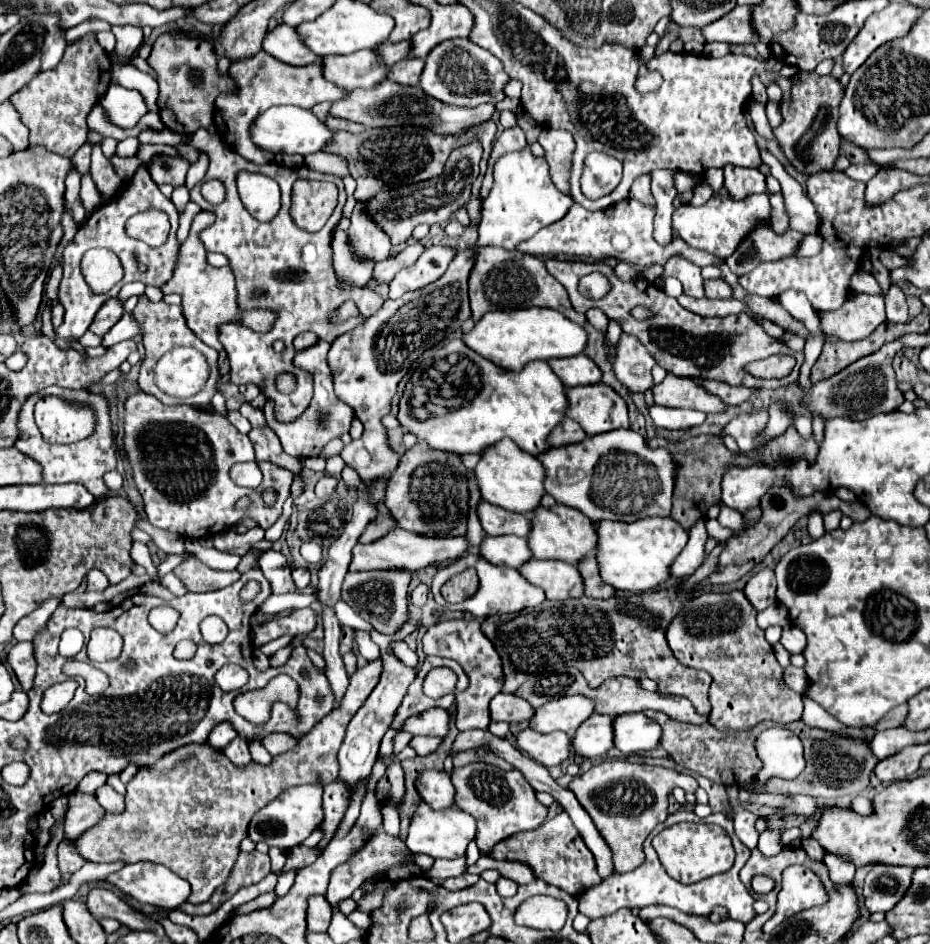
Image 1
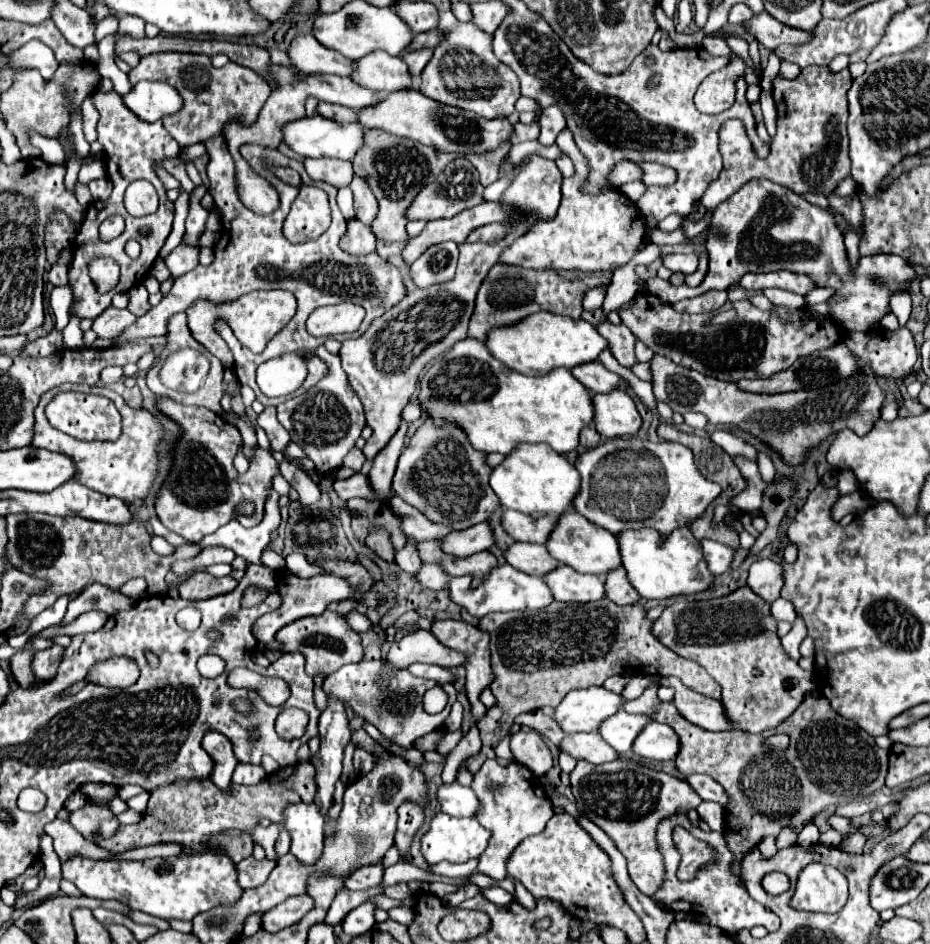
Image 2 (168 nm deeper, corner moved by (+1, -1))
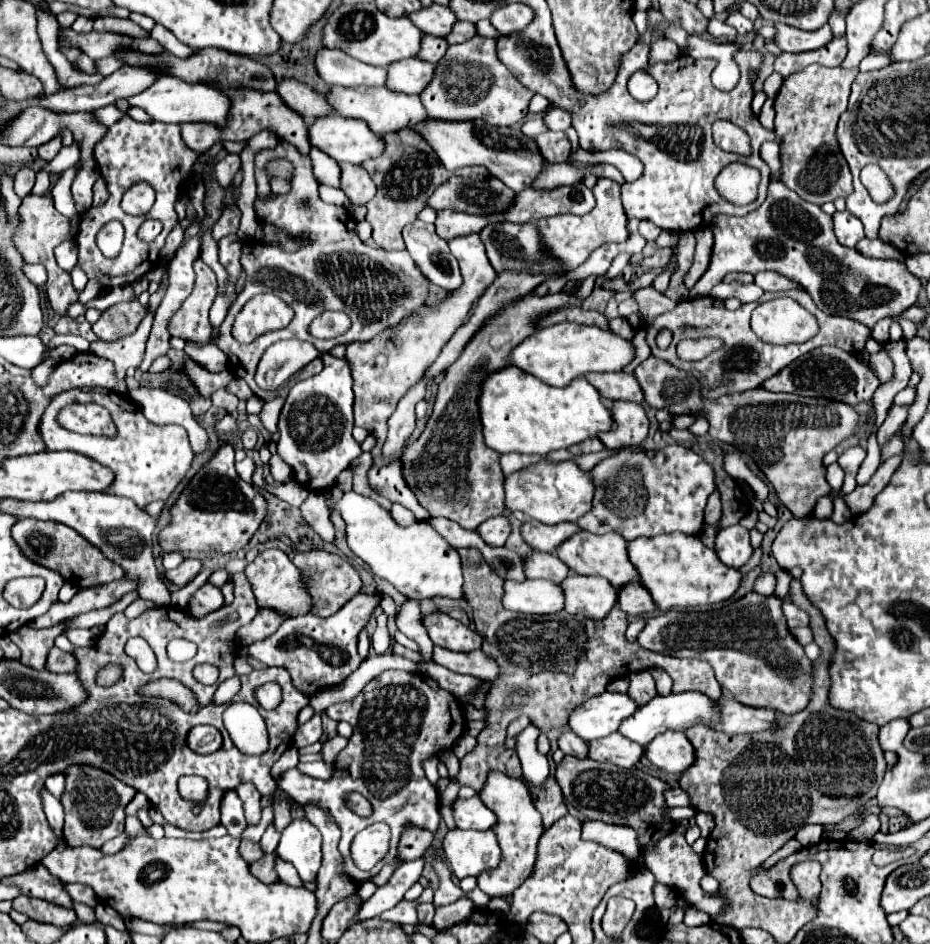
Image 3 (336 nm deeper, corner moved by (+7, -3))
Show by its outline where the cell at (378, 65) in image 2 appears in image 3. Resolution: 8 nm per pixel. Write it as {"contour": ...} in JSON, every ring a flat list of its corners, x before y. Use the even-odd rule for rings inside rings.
{"contour":[[416,58,400,60,398,64,388,66,386,88,402,94,420,94,434,74,436,64,422,62]]}

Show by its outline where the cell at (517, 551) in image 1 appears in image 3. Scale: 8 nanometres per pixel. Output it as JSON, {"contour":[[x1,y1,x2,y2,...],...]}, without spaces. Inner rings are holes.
{"contour":[[532,550,524,554,524,572,526,578,544,578,560,584,568,576,568,566,556,554]]}

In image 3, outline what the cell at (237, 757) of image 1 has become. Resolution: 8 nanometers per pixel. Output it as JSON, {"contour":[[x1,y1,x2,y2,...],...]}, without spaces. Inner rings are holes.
{"contour":[[238,784,236,794,244,802,244,812,246,812,248,824,256,824,260,820,260,812,262,812,258,790,254,788,254,784]]}

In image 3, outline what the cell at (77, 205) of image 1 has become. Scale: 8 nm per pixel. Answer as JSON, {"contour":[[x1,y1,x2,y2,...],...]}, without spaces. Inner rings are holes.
{"contour":[[206,228,204,234,202,234,200,258,216,272,216,276,218,276,218,288,222,288,224,282,226,282,226,278,228,278,228,274,226,274,226,270,222,268,222,264,218,262,218,242,212,238,212,230,210,230,210,228]]}

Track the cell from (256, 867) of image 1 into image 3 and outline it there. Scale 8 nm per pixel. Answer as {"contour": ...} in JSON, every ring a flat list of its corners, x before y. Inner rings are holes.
{"contour":[[268,854,250,864,250,872,254,872,254,876,258,876,258,880,262,880,264,884,272,884,274,880,278,880,278,874,274,872,274,858,276,854]]}

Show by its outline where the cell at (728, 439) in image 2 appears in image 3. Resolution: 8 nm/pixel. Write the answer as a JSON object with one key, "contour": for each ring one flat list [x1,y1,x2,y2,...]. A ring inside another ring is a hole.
{"contour":[[726,452,726,454,724,454,724,468,726,468,726,472,728,472,734,480,744,480,744,482,754,490,754,494,756,494,760,500,764,500,764,498,768,496,768,486,766,486,766,482,760,480,760,478,748,468,748,462,746,462,742,456,732,454,732,452]]}

